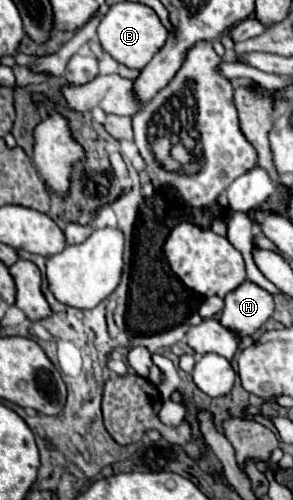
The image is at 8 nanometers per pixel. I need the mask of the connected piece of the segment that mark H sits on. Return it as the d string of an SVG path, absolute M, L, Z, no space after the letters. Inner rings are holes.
M252 281L242 283L224 297L220 323L238 331L242 337L258 331L274 313L274 297Z

